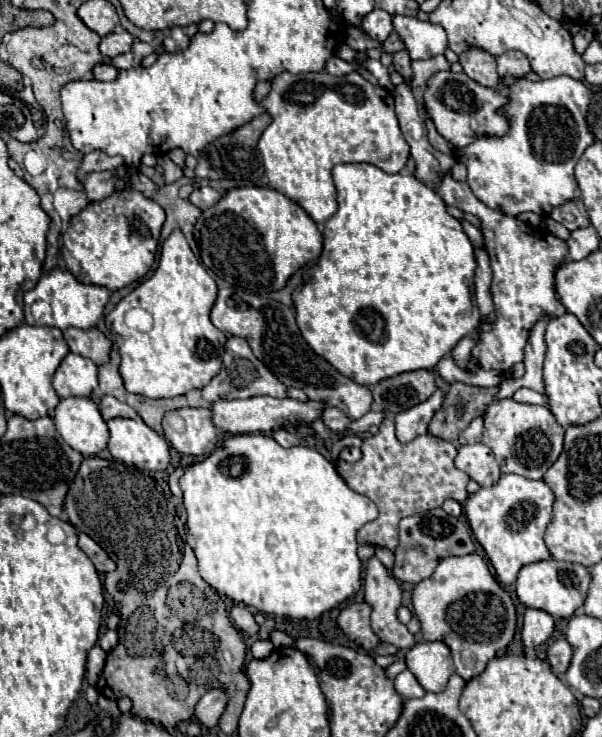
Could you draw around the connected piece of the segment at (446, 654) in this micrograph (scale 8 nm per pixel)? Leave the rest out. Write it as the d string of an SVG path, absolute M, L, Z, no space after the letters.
M439 641L415 643L405 653L405 663L425 691L443 691L447 679L455 673L451 651Z

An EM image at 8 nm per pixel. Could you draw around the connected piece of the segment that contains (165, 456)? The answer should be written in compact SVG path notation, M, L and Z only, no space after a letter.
M111 419L107 425L111 431L107 447L113 459L145 471L165 471L169 467L169 445L149 425L137 419Z

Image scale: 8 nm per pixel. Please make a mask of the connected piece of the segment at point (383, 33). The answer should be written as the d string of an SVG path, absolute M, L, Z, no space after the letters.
M375 9L375 11L367 13L361 19L359 29L365 33L365 37L377 39L377 41L385 41L389 37L389 33L393 31L393 27L391 27L391 15L387 11Z

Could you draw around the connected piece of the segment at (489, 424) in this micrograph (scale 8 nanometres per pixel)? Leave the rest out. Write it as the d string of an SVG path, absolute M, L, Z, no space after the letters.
M497 399L487 407L483 419L485 427L481 441L493 449L503 473L515 473L527 479L543 479L545 471L563 451L565 427L557 423L555 415L547 407L519 403L515 399Z

